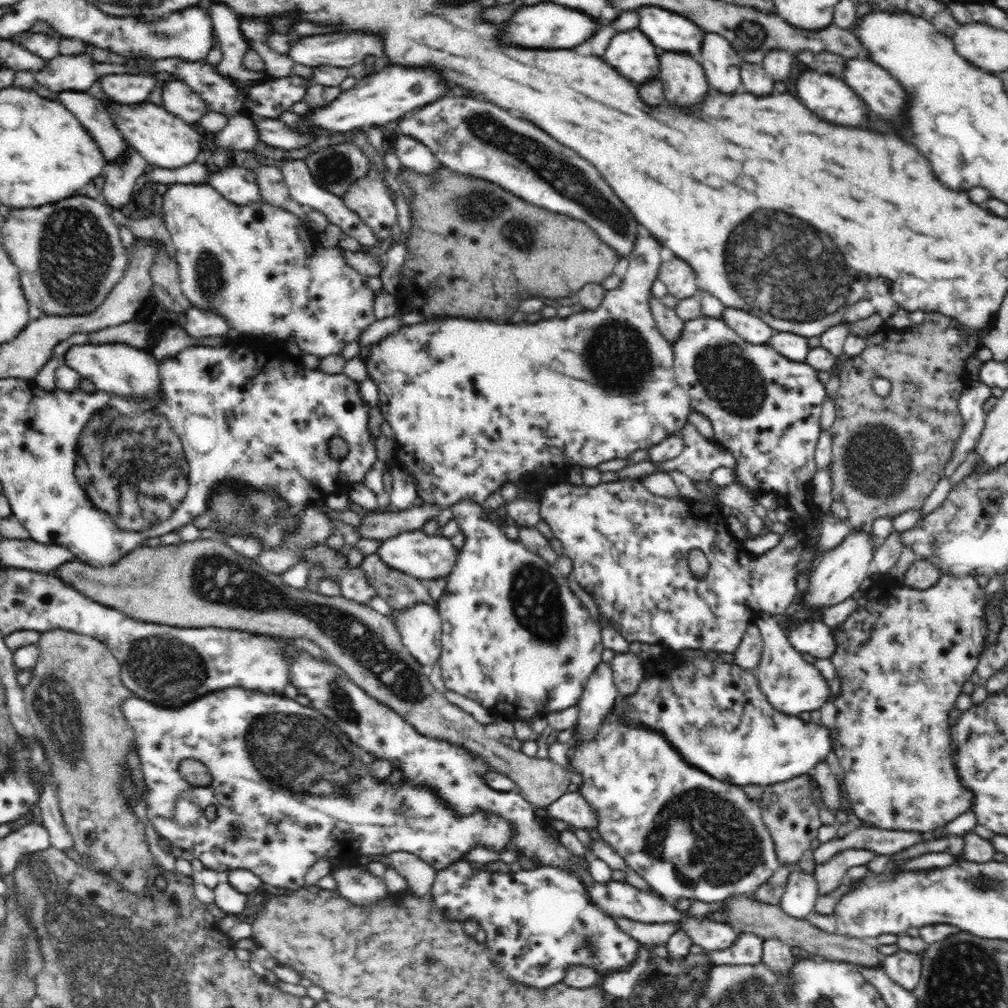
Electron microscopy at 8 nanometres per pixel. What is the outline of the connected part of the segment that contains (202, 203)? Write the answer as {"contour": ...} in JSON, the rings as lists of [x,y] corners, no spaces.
{"contour":[[[174,184],[168,186],[168,192],[163,195],[163,222],[170,232],[174,248],[176,248],[175,261],[178,265],[179,287],[192,306],[205,308],[206,312],[222,317],[228,327],[240,333],[241,338],[256,340],[271,347],[284,346],[290,337],[294,337],[296,344],[303,353],[324,359],[330,355],[341,355],[347,344],[358,341],[362,332],[366,331],[377,319],[374,314],[374,291],[370,289],[366,278],[356,272],[346,263],[340,248],[328,248],[328,256],[313,256],[316,247],[320,245],[317,236],[302,225],[298,216],[288,210],[274,206],[268,202],[258,201],[249,205],[238,205],[224,198],[213,186],[204,184]]]}

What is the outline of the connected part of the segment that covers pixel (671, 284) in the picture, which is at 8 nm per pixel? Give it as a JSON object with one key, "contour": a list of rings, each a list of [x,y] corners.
{"contour":[[[676,256],[660,262],[658,278],[666,285],[667,293],[678,300],[697,296],[699,293],[695,270],[685,260]]]}

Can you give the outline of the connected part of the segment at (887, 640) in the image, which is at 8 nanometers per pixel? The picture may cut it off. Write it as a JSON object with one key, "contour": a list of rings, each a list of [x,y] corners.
{"contour":[[[945,571],[941,573],[940,580],[928,590],[916,590],[903,583],[898,590],[896,590],[896,586],[886,586],[886,594],[881,598],[874,598],[873,588],[872,592],[867,590],[858,600],[858,607],[850,614],[848,620],[842,626],[833,629],[836,652],[830,656],[830,660],[835,667],[836,675],[839,674],[839,678],[841,678],[841,693],[834,700],[830,700],[828,704],[828,707],[836,714],[837,736],[833,750],[843,768],[843,784],[847,790],[852,812],[868,827],[931,833],[942,829],[960,814],[971,811],[972,793],[960,782],[957,768],[952,762],[951,734],[949,733],[951,721],[948,712],[955,706],[956,699],[963,692],[964,683],[968,682],[970,676],[974,674],[977,662],[989,644],[986,641],[988,629],[984,618],[984,607],[989,597],[984,589],[980,589],[976,579],[971,574],[955,576],[947,574]]]}

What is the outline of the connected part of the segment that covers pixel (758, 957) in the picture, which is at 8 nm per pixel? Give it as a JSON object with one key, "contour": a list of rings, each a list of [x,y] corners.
{"contour":[[[740,933],[736,943],[724,951],[708,951],[707,954],[713,965],[750,965],[756,966],[763,962],[763,939],[751,933]]]}

